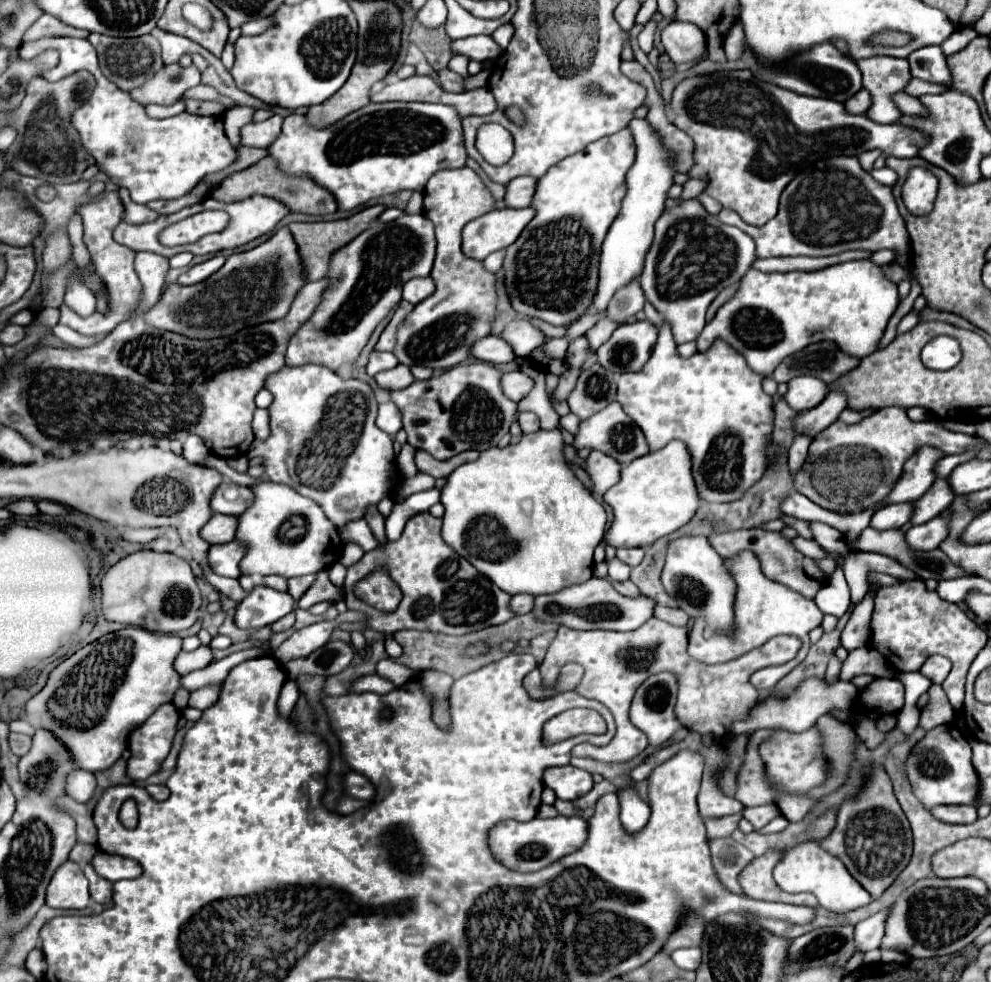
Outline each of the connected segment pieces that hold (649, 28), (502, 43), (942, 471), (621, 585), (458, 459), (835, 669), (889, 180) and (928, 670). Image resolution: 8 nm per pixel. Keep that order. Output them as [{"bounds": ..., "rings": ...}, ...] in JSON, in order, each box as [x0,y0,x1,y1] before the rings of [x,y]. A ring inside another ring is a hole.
[{"bounds":[639,22,655,53],"rings":[[[647,22],[639,34],[639,46],[645,53],[651,52],[653,48],[653,30],[655,30],[655,22]]]},{"bounds":[491,24,513,50],"rings":[[[511,24],[499,26],[499,28],[491,34],[491,38],[499,44],[499,48],[501,48],[501,50],[505,50],[505,48],[507,48],[507,44],[509,44],[511,36],[513,36],[513,26],[511,26]]]},{"bounds":[934,452,975,478],"rings":[[[966,452],[961,455],[948,455],[944,456],[941,460],[937,462],[934,468],[934,472],[937,478],[948,477],[952,472],[953,468],[959,464],[971,460],[975,457],[975,452]]]},{"bounds":[613,580,641,598],"rings":[[[625,580],[625,582],[613,582],[613,586],[619,590],[619,594],[623,596],[629,596],[629,598],[635,598],[635,596],[641,596],[639,588],[631,582],[631,580]]]},{"bounds":[415,450,479,478],"rings":[[[417,450],[415,452],[415,464],[417,464],[419,472],[425,472],[425,474],[429,474],[433,478],[447,478],[457,466],[461,466],[465,462],[471,462],[477,456],[479,456],[477,450],[467,450],[467,452],[461,452],[461,454],[453,456],[451,460],[437,460],[431,454]]]},{"bounds":[825,654,842,683],"rings":[[[833,654],[829,661],[825,676],[828,683],[835,683],[838,680],[841,666],[842,662]]]},{"bounds":[871,168,897,186],"rings":[[[881,168],[881,170],[873,170],[871,172],[881,184],[887,184],[887,186],[893,186],[895,180],[897,180],[897,174],[891,170],[891,168]]]},{"bounds":[919,656,951,684],"rings":[[[929,656],[919,672],[923,676],[927,676],[933,684],[943,684],[943,680],[949,674],[949,670],[951,670],[951,662],[947,658],[943,658],[943,656]]]}]

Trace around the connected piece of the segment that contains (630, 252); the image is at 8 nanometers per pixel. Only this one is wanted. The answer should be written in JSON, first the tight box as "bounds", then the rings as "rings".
{"bounds":[587,118,675,314],"rings":[[[633,118],[629,122],[629,130],[633,132],[633,138],[637,144],[637,160],[625,176],[627,192],[621,202],[621,210],[619,210],[617,218],[613,220],[613,224],[605,236],[605,242],[601,246],[599,282],[597,282],[597,290],[591,300],[591,306],[587,308],[587,314],[603,312],[607,308],[609,300],[613,298],[613,294],[619,288],[627,286],[629,282],[637,280],[639,274],[643,272],[645,256],[653,242],[653,226],[655,226],[657,218],[663,214],[667,190],[673,184],[675,170],[671,166],[671,154],[669,154],[669,150],[665,150],[661,146],[661,140],[651,130],[651,126],[645,120]]]}

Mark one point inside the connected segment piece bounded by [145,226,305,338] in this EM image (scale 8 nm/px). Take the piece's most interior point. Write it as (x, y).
(258, 285)

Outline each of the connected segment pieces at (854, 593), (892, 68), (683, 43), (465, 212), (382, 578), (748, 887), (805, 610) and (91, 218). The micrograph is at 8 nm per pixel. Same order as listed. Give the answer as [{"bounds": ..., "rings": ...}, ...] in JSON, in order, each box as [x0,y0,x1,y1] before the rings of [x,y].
[{"bounds":[841,552,919,604],"rings":[[[861,552],[861,554],[847,554],[847,558],[841,562],[847,584],[851,588],[851,602],[859,604],[861,598],[865,598],[867,592],[867,572],[875,570],[875,572],[883,572],[883,574],[891,574],[899,580],[917,580],[919,576],[901,566],[901,562],[897,562],[895,558],[889,558],[885,554],[877,554],[877,552]]]},{"bounds":[855,56,909,123],"rings":[[[871,56],[855,60],[863,74],[863,88],[871,92],[871,106],[865,113],[878,123],[895,123],[902,113],[891,102],[891,94],[901,92],[909,80],[909,64],[905,58]]]},{"bounds":[661,22,705,64],"rings":[[[671,22],[663,28],[661,42],[675,64],[691,62],[701,56],[705,46],[705,34],[691,22]]]},{"bounds":[393,166,497,370],"rings":[[[467,166],[441,170],[427,182],[423,214],[433,222],[437,236],[437,256],[431,270],[435,292],[419,302],[399,324],[397,344],[393,348],[399,364],[445,370],[469,358],[469,346],[489,334],[497,304],[495,274],[487,272],[479,260],[465,258],[461,252],[463,226],[489,210],[493,210],[493,198],[481,178]]]},{"bounds":[353,568,403,612],"rings":[[[375,568],[373,572],[369,572],[365,578],[361,578],[355,588],[353,594],[363,600],[365,604],[381,610],[381,612],[393,612],[397,610],[403,594],[401,588],[393,582],[393,578],[389,576],[387,570],[383,568]]]},{"bounds":[739,850,811,906],"rings":[[[777,850],[767,852],[753,862],[749,862],[743,872],[739,874],[739,882],[743,892],[753,900],[765,900],[765,902],[787,902],[787,904],[801,904],[811,906],[811,896],[801,894],[787,894],[783,892],[775,880],[773,880],[773,868],[781,860],[783,852],[777,854]]]},{"bounds":[689,554,823,690],"rings":[[[741,554],[741,558],[737,558],[737,562],[727,562],[729,572],[733,574],[735,582],[737,582],[737,598],[735,598],[735,622],[737,622],[737,632],[733,638],[729,636],[713,636],[713,638],[703,638],[703,622],[695,622],[691,636],[689,636],[689,654],[705,664],[719,664],[719,662],[729,662],[735,660],[747,652],[751,652],[753,648],[763,646],[767,640],[779,636],[779,634],[787,634],[787,636],[795,636],[801,640],[801,648],[797,652],[797,656],[785,664],[779,666],[769,666],[763,670],[757,670],[751,676],[751,684],[757,690],[769,690],[773,688],[783,676],[787,676],[797,664],[801,664],[801,660],[807,656],[809,652],[809,632],[813,628],[821,626],[823,620],[823,612],[817,608],[817,604],[813,600],[801,598],[801,594],[793,594],[793,590],[789,590],[787,586],[781,586],[779,582],[771,582],[769,578],[765,578],[761,574],[761,568],[757,566],[757,558],[753,558],[753,554]]]},{"bounds":[59,192,139,336],"rings":[[[103,192],[101,196],[97,196],[93,202],[89,204],[83,204],[77,208],[77,212],[83,216],[83,226],[85,226],[85,234],[83,234],[83,240],[85,240],[85,246],[89,248],[89,254],[91,254],[91,260],[97,268],[97,274],[103,278],[105,286],[107,286],[107,294],[109,294],[109,312],[103,316],[103,314],[91,314],[89,318],[81,318],[77,314],[73,314],[67,306],[61,306],[61,318],[59,318],[59,324],[63,326],[69,326],[73,330],[77,330],[79,334],[85,334],[85,336],[105,336],[109,334],[119,322],[123,322],[133,306],[135,306],[135,282],[139,282],[137,278],[137,272],[133,268],[133,258],[135,258],[135,252],[129,250],[129,248],[121,248],[121,244],[117,244],[113,240],[113,230],[115,226],[123,220],[123,206],[119,202],[119,196],[117,192]]]}]

